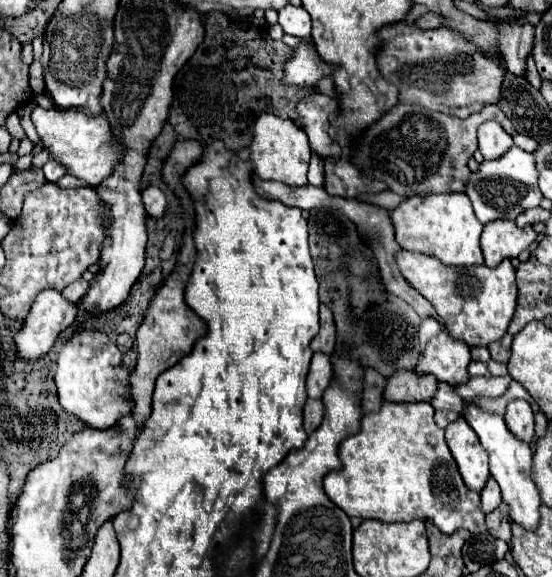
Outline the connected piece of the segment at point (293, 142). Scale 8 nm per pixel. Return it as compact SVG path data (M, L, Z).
M260 114L260 118L254 124L254 140L250 144L252 150L252 164L254 172L262 180L278 180L288 186L304 186L306 172L308 172L308 162L310 162L310 144L308 136L300 126L296 126L292 120L284 120L276 114Z

